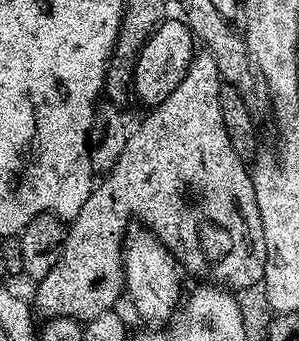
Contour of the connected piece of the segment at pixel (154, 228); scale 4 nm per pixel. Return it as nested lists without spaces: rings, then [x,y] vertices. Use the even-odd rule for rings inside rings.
[[[202,50],[195,55],[191,65],[188,66],[187,73],[180,82],[180,86],[176,86],[176,90],[172,90],[172,94],[168,94],[168,98],[164,98],[162,104],[158,104],[155,108],[149,109],[145,114],[146,117],[138,124],[138,129],[131,131],[127,135],[124,142],[124,154],[120,154],[120,158],[116,162],[116,166],[112,166],[112,170],[105,173],[95,183],[88,194],[88,202],[84,202],[84,206],[80,206],[80,214],[76,214],[76,218],[69,221],[66,230],[66,241],[62,247],[60,258],[56,262],[56,266],[52,268],[44,277],[37,281],[38,288],[32,295],[32,304],[36,309],[37,315],[42,318],[53,318],[55,316],[71,316],[72,319],[79,322],[85,322],[96,318],[100,314],[111,311],[115,307],[114,303],[118,299],[123,299],[124,289],[126,287],[126,270],[122,266],[122,257],[124,255],[124,237],[126,232],[126,219],[129,216],[139,216],[143,220],[145,227],[149,229],[153,235],[158,237],[158,241],[168,249],[174,259],[187,273],[191,272],[194,276],[203,276],[206,280],[214,280],[215,285],[225,286],[230,290],[239,290],[244,287],[256,286],[262,283],[264,278],[264,270],[266,269],[266,259],[268,258],[268,246],[264,246],[264,226],[260,222],[260,210],[256,206],[256,192],[252,186],[250,178],[250,168],[247,161],[240,158],[240,154],[236,154],[236,150],[232,150],[232,142],[228,142],[228,130],[224,130],[224,121],[220,115],[220,90],[223,86],[223,78],[219,74],[216,61],[210,56],[210,53]],[[190,192],[190,196],[194,199],[194,204],[186,201],[186,195]]]

